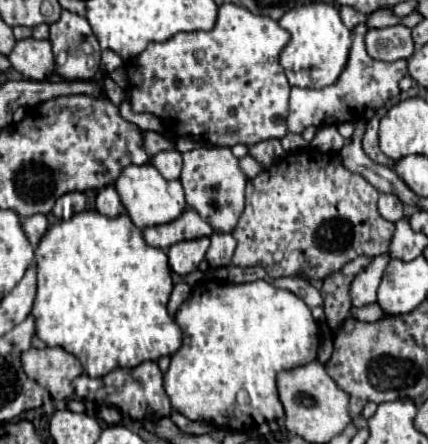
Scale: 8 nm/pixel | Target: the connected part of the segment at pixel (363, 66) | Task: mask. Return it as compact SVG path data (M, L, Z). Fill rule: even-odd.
M359 23L353 27L353 45L349 49L349 65L345 65L341 77L329 85L329 87L323 87L323 89L301 89L301 87L293 87L291 89L291 99L289 99L289 117L287 117L287 129L291 133L301 133L305 127L309 125L317 125L317 127L323 127L323 125L339 125L339 123L347 123L349 119L351 121L357 121L365 109L381 109L385 107L385 103L393 97L399 97L399 81L407 75L407 61L393 61L393 63L383 63L383 61L375 61L367 55L365 51L365 33L367 33L367 25L365 23Z

